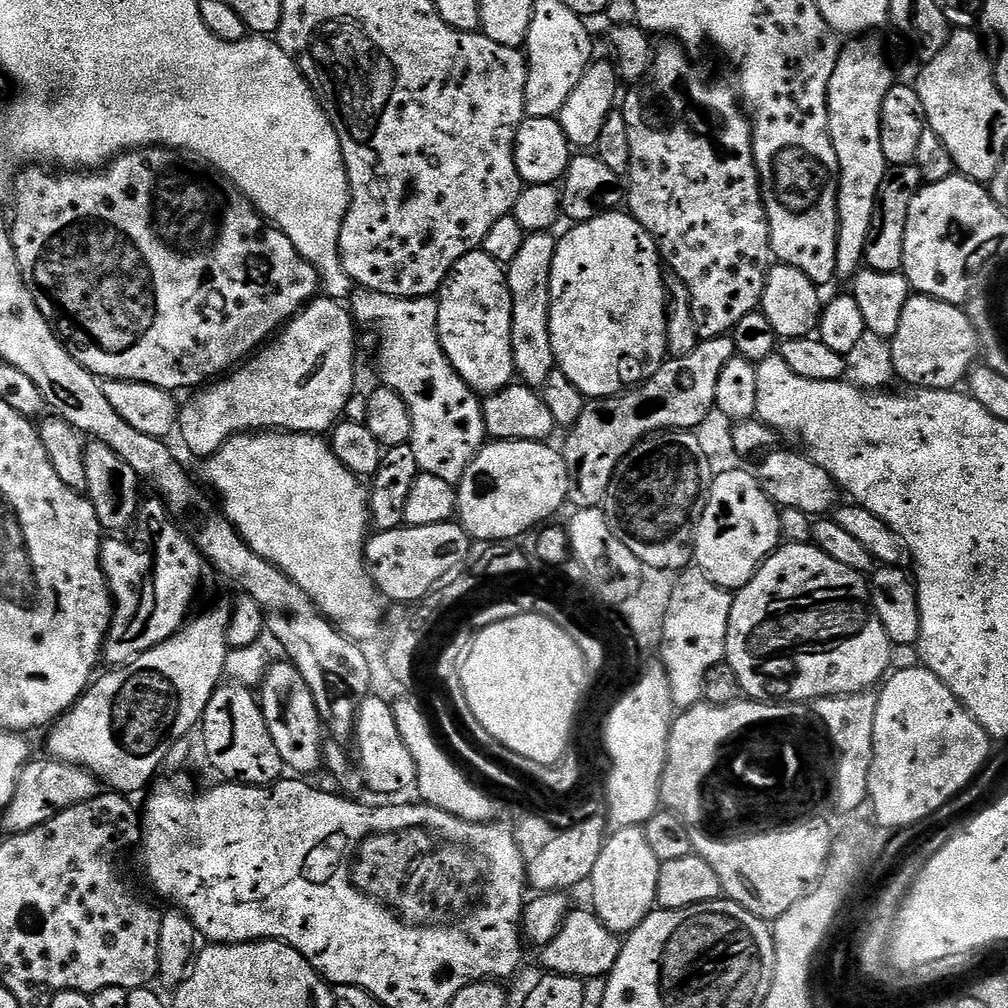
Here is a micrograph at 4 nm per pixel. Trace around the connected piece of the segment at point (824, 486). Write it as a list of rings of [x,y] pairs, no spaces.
[[[773,447],[759,457],[760,465],[754,468],[754,475],[760,489],[772,499],[777,509],[802,510],[802,514],[810,518],[827,517],[838,504],[838,489],[830,474],[826,474],[826,470],[822,470],[822,466],[818,466],[803,451],[787,452],[780,447]]]

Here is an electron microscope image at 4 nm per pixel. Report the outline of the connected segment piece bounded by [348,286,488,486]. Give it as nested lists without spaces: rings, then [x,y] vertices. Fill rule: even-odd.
[[[358,286],[348,298],[348,308],[355,323],[376,330],[378,334],[381,343],[376,356],[378,374],[381,378],[379,381],[399,394],[410,410],[412,426],[409,444],[414,450],[414,458],[417,459],[421,472],[437,475],[454,486],[459,484],[462,474],[483,448],[488,435],[485,430],[483,403],[479,395],[468,384],[462,382],[462,378],[450,366],[437,338],[437,299],[402,299]]]

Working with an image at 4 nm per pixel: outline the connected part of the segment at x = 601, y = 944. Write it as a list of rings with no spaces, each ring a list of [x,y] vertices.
[[[587,907],[584,908],[578,909],[577,912],[576,909],[569,911],[558,934],[554,934],[554,938],[539,953],[545,973],[554,976],[576,976],[585,982],[596,979],[599,981],[607,977],[614,962],[618,962],[621,937],[615,932],[606,930],[606,926],[596,917],[596,913]]]

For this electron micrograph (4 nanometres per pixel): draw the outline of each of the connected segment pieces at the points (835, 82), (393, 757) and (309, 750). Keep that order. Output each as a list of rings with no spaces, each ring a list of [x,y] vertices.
[[[852,44],[841,51],[828,82],[828,133],[838,154],[840,179],[836,186],[836,275],[851,281],[864,264],[866,238],[874,218],[878,186],[890,166],[882,154],[880,111],[882,98],[892,89],[894,77],[884,52],[876,44]]]
[[[369,694],[360,702],[356,711],[356,730],[354,733],[355,759],[358,761],[358,776],[372,792],[384,796],[380,798],[396,798],[399,792],[411,789],[416,782],[416,763],[414,754],[406,746],[402,734],[398,734],[398,722],[392,713],[392,704],[375,694]]]
[[[290,662],[283,663],[267,665],[258,688],[260,709],[266,718],[266,730],[270,730],[270,738],[274,738],[278,754],[282,754],[285,769],[297,777],[308,778],[311,772],[321,771],[326,733],[306,678]]]

